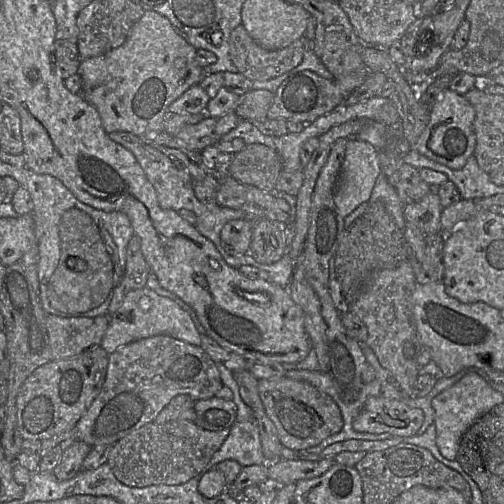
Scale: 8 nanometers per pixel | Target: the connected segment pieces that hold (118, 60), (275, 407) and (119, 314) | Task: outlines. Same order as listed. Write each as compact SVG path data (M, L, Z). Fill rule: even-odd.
M144 11L131 26L122 45L103 55L80 61L77 70L81 78L80 94L95 108L107 134L128 132L141 136L160 132L168 106L203 78L203 69L195 60L196 50L175 31L166 17L154 11Z
M287 377L258 380L258 394L266 415L273 422L282 445L299 451L314 447L343 427L336 402L313 385Z
M142 287L125 294L119 308L109 315L108 327L99 346L110 354L130 342L161 334L194 346L201 344L201 335L187 311L175 301L157 294L147 287Z

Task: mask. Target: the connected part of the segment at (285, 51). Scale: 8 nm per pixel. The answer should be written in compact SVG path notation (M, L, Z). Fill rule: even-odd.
M240 24L234 28L229 35L229 57L237 72L250 81L264 81L280 76L300 64L303 54L311 49L311 39L301 37L285 48L278 50L267 50L258 45Z

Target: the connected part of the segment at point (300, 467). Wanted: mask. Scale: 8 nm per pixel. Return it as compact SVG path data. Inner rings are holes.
M334 458L318 461L279 460L277 463L266 463L268 478L279 485L295 484L300 480L319 477L335 464Z

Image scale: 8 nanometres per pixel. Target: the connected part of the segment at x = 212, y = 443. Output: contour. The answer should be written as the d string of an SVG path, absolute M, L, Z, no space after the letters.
M187 420L147 423L112 445L106 464L116 479L127 486L182 484L209 465L228 434L229 429L209 431Z

